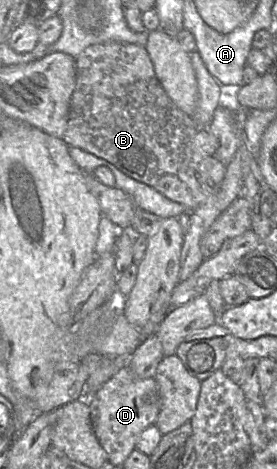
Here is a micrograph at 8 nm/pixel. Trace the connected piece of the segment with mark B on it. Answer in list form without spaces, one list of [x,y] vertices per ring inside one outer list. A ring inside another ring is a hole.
[[[110,41],[88,46],[75,59],[76,85],[63,140],[104,159],[125,175],[149,185],[166,198],[195,210],[215,194],[225,177],[226,166],[215,156],[205,154],[196,143],[200,129],[194,119],[181,111],[160,85],[144,46]]]

